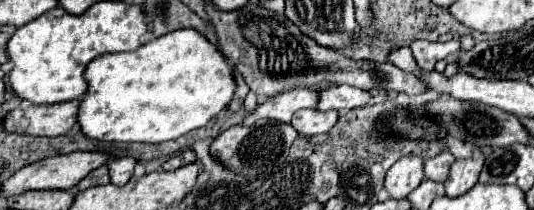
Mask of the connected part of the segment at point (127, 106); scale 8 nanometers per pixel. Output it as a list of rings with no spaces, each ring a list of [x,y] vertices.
[[[178,29],[170,35],[158,37],[140,45],[130,53],[112,53],[96,57],[84,71],[88,81],[86,95],[80,99],[78,125],[80,131],[96,141],[122,141],[122,143],[164,143],[180,135],[204,127],[216,117],[232,99],[236,83],[232,67],[226,57],[194,29]]]

